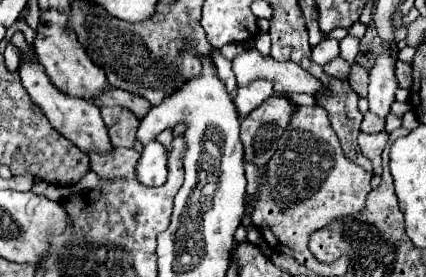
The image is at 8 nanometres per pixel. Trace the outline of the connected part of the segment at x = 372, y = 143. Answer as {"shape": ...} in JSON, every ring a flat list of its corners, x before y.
{"shape":[[360,132,360,136,358,136,358,144,364,150,364,156,368,156,372,160,372,164,374,164,374,174,382,174,380,154,382,154,382,150,386,146,386,140,388,140,386,132,380,132,380,134,374,134,374,136]]}

